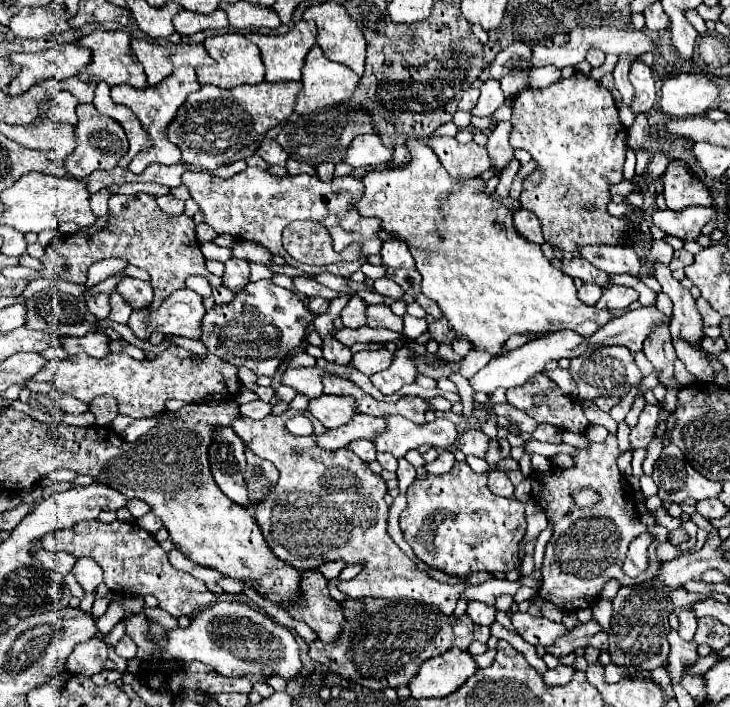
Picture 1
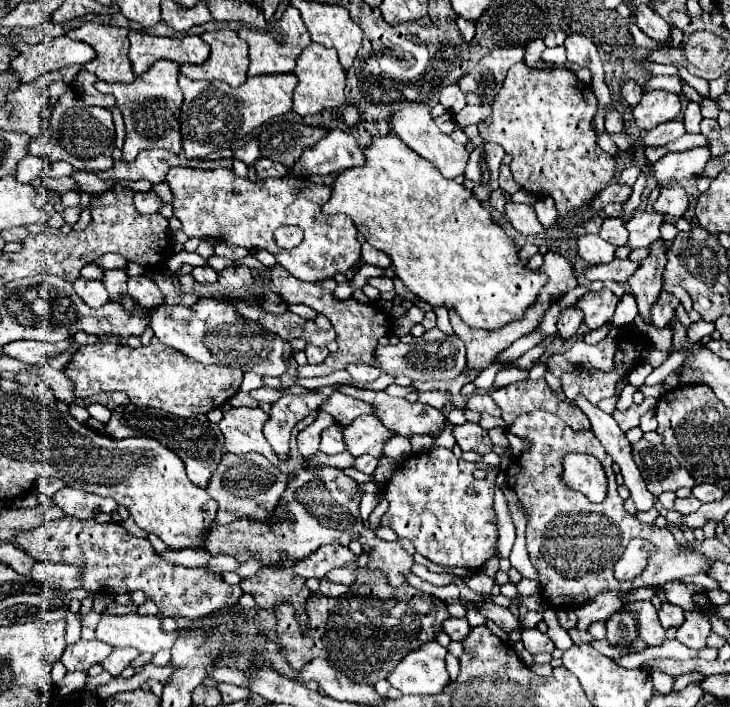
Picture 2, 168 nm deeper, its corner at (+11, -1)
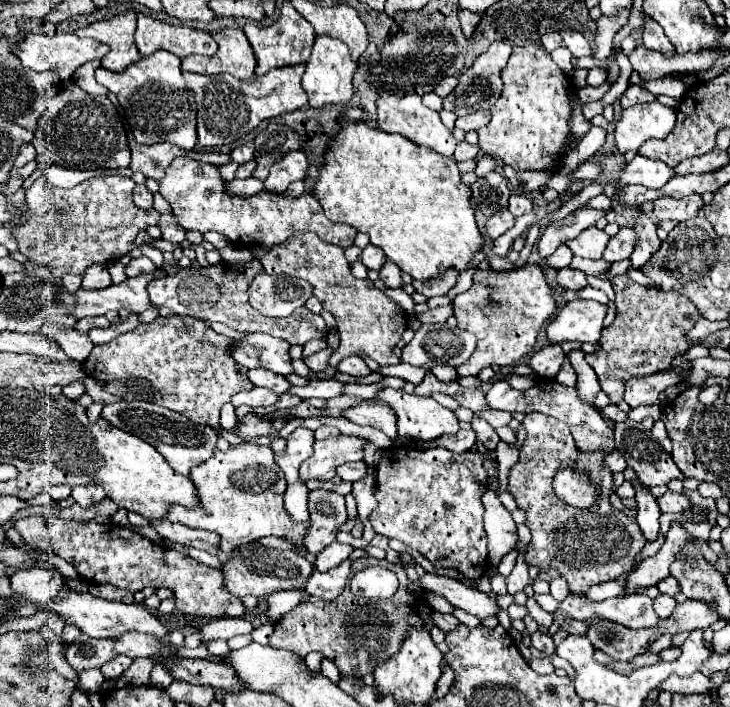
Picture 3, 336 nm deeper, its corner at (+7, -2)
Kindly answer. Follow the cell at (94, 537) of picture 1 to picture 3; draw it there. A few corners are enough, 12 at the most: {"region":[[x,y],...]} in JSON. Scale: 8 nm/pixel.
{"region":[[18,519],[88,583],[168,587],[186,617],[242,617],[220,569],[114,523]]}

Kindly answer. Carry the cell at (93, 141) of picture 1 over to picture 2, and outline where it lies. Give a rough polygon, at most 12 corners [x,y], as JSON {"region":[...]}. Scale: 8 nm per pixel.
{"region":[[60,96],[30,154],[78,170],[112,168],[106,108]]}

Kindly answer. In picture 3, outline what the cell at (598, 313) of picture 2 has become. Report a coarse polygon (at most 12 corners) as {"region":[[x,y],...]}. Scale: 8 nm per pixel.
{"region":[[570,301],[546,327],[552,345],[596,343],[606,305]]}

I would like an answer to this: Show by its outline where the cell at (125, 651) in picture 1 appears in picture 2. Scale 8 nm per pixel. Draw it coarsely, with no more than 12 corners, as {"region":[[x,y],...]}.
{"region":[[114,648],[102,660],[104,670],[118,676],[134,658],[136,648]]}

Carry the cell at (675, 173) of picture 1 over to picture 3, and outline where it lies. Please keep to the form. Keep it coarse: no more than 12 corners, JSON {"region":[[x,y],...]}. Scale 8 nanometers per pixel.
{"region":[[700,195],[654,201],[658,221],[684,223],[704,207]]}

